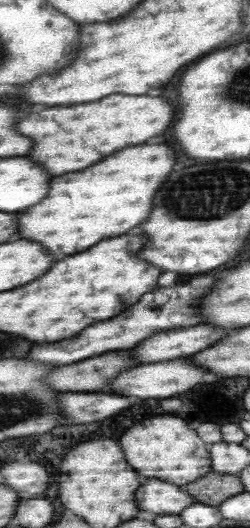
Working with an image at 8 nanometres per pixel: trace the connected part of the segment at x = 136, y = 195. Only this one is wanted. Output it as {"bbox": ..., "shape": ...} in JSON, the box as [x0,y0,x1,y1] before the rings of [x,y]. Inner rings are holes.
{"bbox":[17,145,175,261],"shape":[[[137,145],[113,153],[113,157],[99,161],[93,169],[57,177],[53,181],[53,193],[41,205],[17,213],[17,235],[21,239],[41,241],[57,261],[85,251],[97,241],[119,237],[149,217],[151,197],[165,183],[173,163],[175,153],[169,145]]]}

